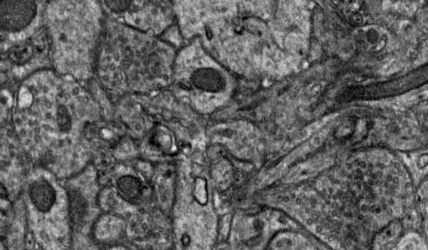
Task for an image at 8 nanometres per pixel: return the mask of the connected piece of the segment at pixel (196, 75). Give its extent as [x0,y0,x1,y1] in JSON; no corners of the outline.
[169,37,237,117]

